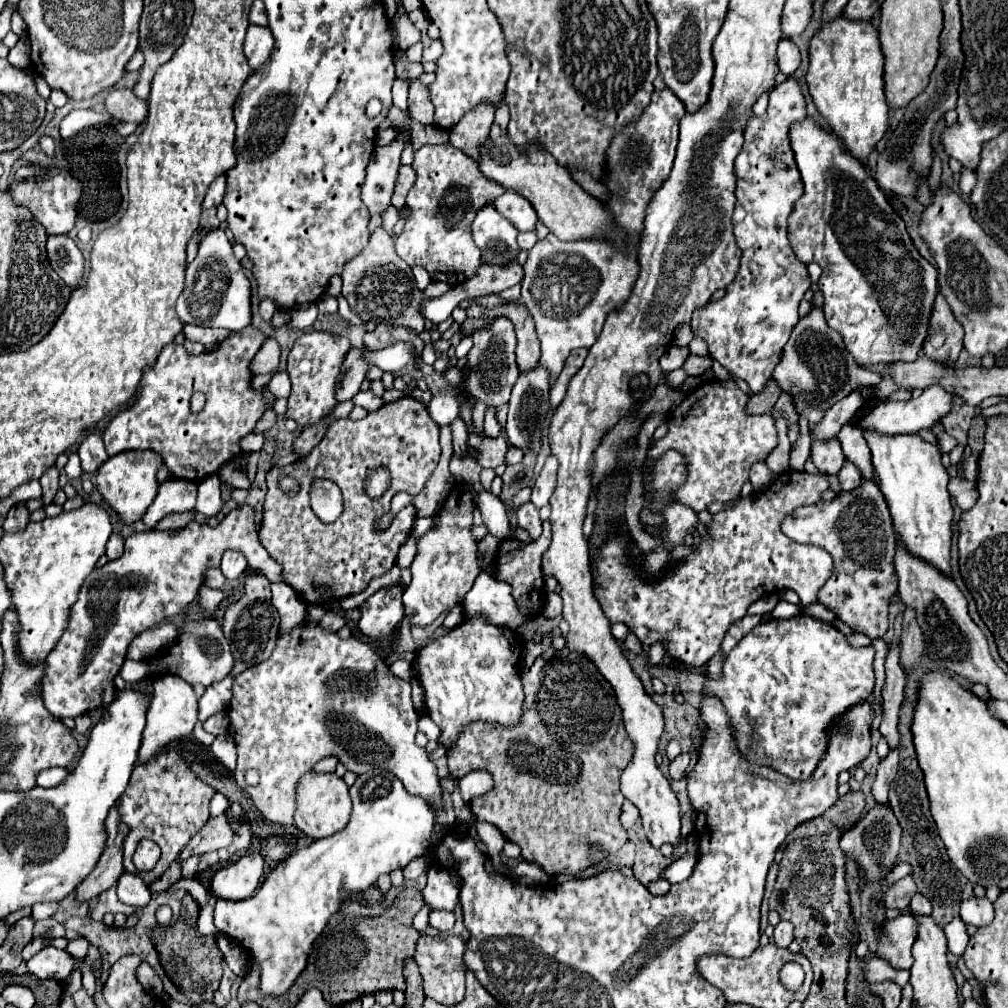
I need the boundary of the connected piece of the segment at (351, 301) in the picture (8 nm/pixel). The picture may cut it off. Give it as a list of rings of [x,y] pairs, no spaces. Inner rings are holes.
[[[378,227],[370,237],[368,247],[344,265],[342,295],[346,297],[350,309],[362,321],[384,323],[384,325],[404,325],[420,333],[424,329],[424,317],[420,315],[420,303],[424,303],[424,299],[428,299],[430,295],[438,297],[440,293],[428,291],[428,289],[420,291],[414,285],[412,269],[398,257],[394,249],[394,239],[382,227]]]

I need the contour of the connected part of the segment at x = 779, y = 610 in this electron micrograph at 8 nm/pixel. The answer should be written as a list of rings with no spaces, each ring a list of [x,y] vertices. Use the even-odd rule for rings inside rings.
[[[780,601],[780,603],[774,607],[772,617],[774,617],[774,619],[792,619],[792,617],[796,617],[798,613],[800,613],[800,607],[798,607],[798,605],[792,605],[792,603],[788,603],[788,601]]]

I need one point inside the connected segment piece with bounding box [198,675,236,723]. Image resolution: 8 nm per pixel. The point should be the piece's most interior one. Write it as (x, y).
(217, 696)

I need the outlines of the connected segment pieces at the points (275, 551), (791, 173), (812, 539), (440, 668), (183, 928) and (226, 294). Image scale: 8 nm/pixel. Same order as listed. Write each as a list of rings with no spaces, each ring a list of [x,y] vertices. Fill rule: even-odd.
[[[402,397],[402,399],[394,401],[394,403],[386,403],[378,411],[370,413],[362,421],[352,421],[348,417],[346,419],[336,419],[328,427],[324,439],[318,443],[318,447],[304,461],[294,463],[294,465],[286,465],[286,467],[274,467],[268,473],[268,495],[266,495],[266,501],[264,501],[260,543],[272,555],[272,559],[276,559],[276,563],[282,565],[284,581],[308,605],[320,605],[320,603],[328,605],[328,603],[340,601],[344,597],[362,593],[374,577],[380,577],[384,573],[388,573],[396,565],[398,549],[410,537],[410,531],[414,527],[416,507],[414,505],[404,507],[400,513],[394,515],[390,527],[384,529],[384,531],[376,529],[376,523],[386,513],[390,513],[390,499],[394,497],[394,493],[406,491],[408,495],[416,497],[426,487],[430,475],[434,473],[434,469],[438,465],[438,459],[440,459],[438,425],[428,415],[424,403],[416,401],[414,397]],[[376,469],[386,469],[390,473],[390,485],[388,485],[388,489],[384,491],[384,495],[380,499],[372,499],[364,491],[364,479],[368,477],[368,473],[372,473]],[[282,477],[294,479],[298,483],[298,491],[294,491],[294,493],[284,491],[280,487]],[[312,477],[332,479],[334,483],[338,483],[338,487],[342,491],[344,513],[330,525],[324,525],[310,509],[308,491],[310,491],[310,479]]]
[[[788,77],[782,85],[770,91],[770,103],[764,117],[752,117],[744,131],[744,147],[736,157],[736,209],[732,215],[734,237],[742,251],[740,269],[736,279],[728,285],[724,299],[718,303],[708,303],[698,307],[692,315],[692,331],[696,337],[702,337],[708,343],[710,355],[720,361],[734,377],[740,377],[748,383],[750,393],[760,393],[768,385],[780,353],[792,333],[792,327],[798,323],[798,305],[804,293],[810,289],[810,277],[806,265],[800,263],[788,243],[788,215],[792,213],[794,203],[802,197],[802,179],[796,167],[794,151],[790,147],[790,125],[806,117],[806,101],[802,97],[800,85],[794,77]]]
[[[862,479],[860,487],[856,491],[850,491],[850,493],[842,491],[836,495],[836,499],[824,503],[822,507],[816,507],[816,505],[798,507],[790,517],[784,519],[782,531],[798,543],[818,545],[832,555],[834,573],[824,583],[824,587],[818,591],[818,601],[824,603],[828,609],[832,609],[838,615],[838,619],[842,619],[846,625],[850,625],[858,633],[882,637],[888,629],[888,605],[890,605],[890,597],[898,591],[898,579],[896,579],[896,571],[894,571],[896,535],[892,529],[890,511],[888,511],[884,495],[880,491],[880,485],[876,481]]]
[[[468,619],[448,635],[430,641],[426,647],[422,647],[416,653],[414,669],[424,689],[426,711],[428,717],[440,727],[438,743],[446,749],[446,755],[450,755],[456,749],[456,739],[460,737],[460,731],[468,727],[468,723],[486,721],[498,727],[514,727],[514,723],[520,723],[524,711],[524,689],[518,669],[520,653],[522,653],[522,645],[514,635],[514,631],[490,625],[484,619]]]
[[[190,895],[182,899],[180,919],[174,921],[166,931],[158,931],[152,935],[152,941],[160,953],[160,963],[166,969],[168,977],[176,983],[176,987],[194,1003],[212,1003],[214,993],[218,991],[218,983],[222,979],[222,953],[212,939],[204,939],[196,933],[196,919],[198,919],[198,905]]]
[[[214,229],[202,239],[198,257],[186,269],[186,287],[178,297],[176,313],[184,323],[200,327],[242,331],[250,325],[250,281],[246,279],[240,261],[236,261],[224,231]]]

